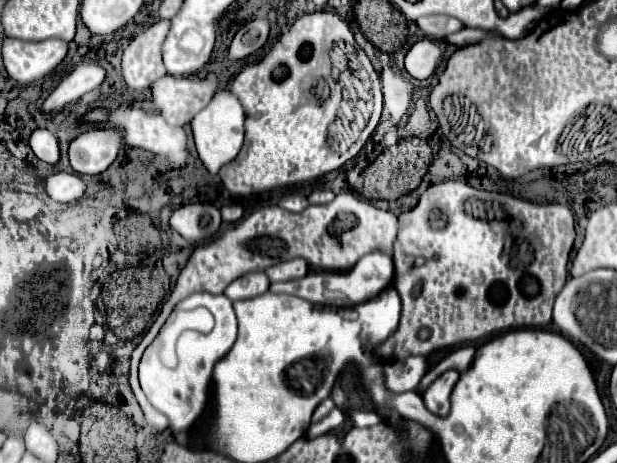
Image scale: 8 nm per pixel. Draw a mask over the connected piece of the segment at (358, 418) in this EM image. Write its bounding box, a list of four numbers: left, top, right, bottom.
[346,409,384,427]

